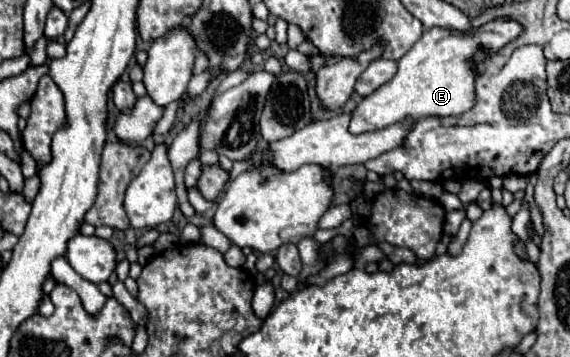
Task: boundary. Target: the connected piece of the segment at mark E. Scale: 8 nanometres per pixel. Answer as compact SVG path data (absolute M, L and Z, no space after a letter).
M491 21L479 29L473 29L471 33L427 29L413 45L413 49L409 49L403 59L397 61L397 73L393 79L357 103L357 107L351 111L349 131L353 135L361 135L401 121L419 121L425 117L457 117L469 111L475 103L473 55L477 53L477 47L483 45L487 53L499 51L521 31L523 27L517 21Z

